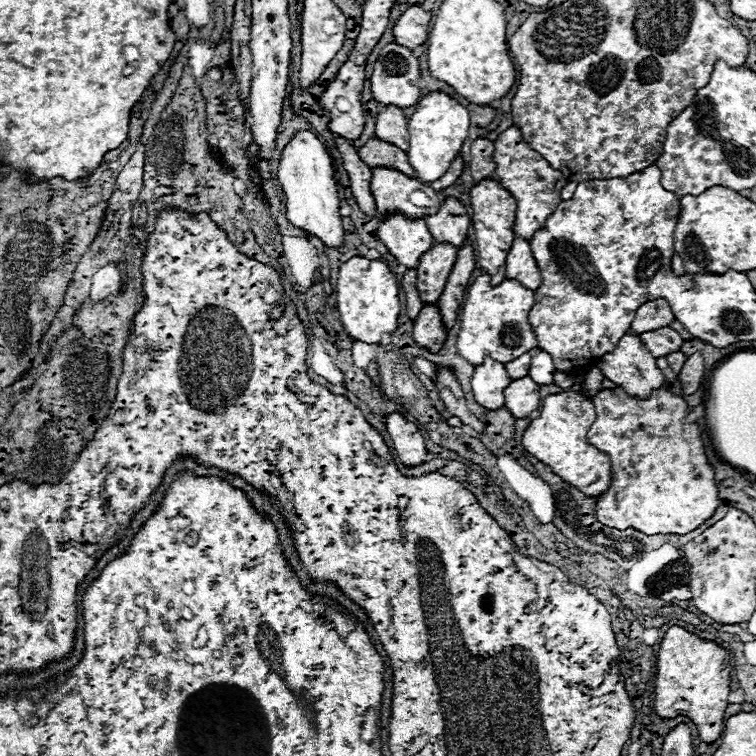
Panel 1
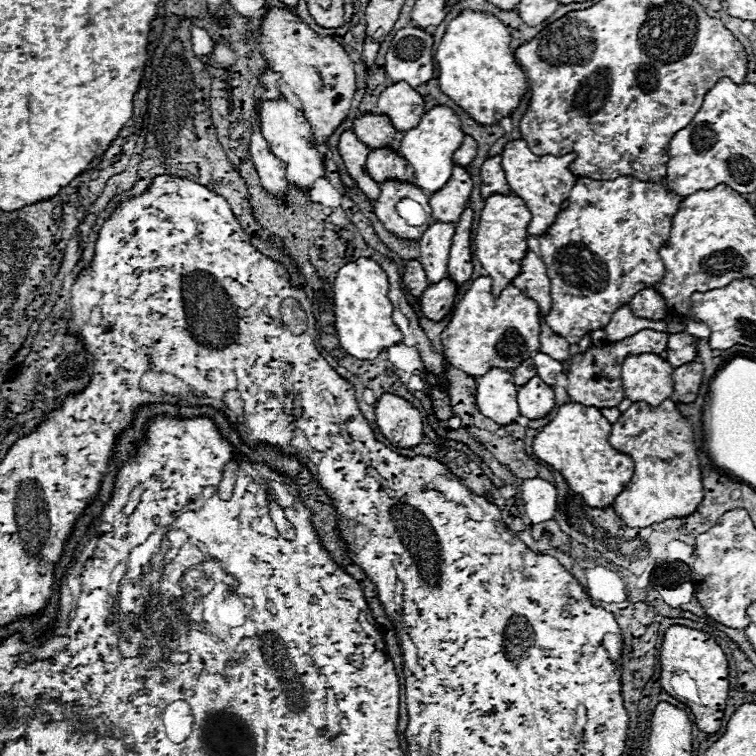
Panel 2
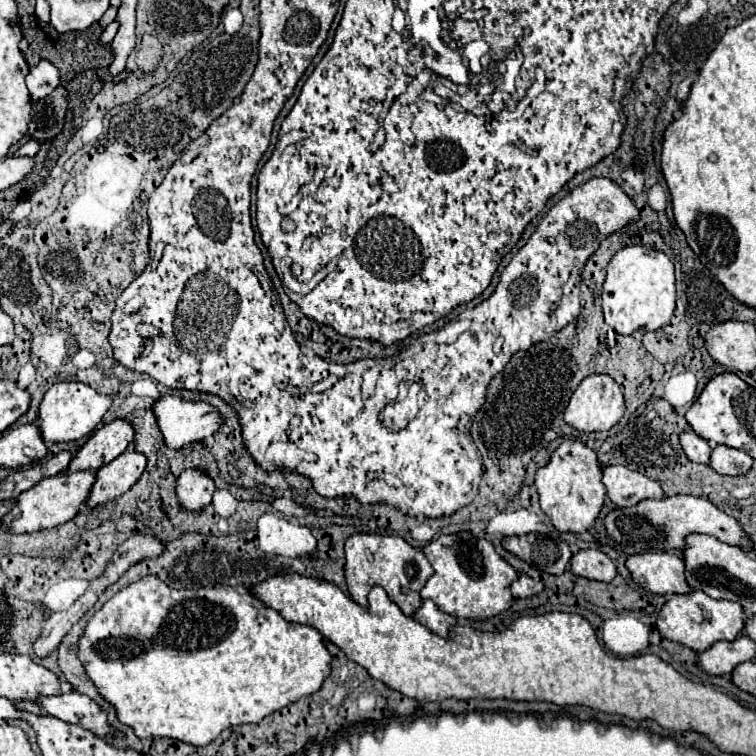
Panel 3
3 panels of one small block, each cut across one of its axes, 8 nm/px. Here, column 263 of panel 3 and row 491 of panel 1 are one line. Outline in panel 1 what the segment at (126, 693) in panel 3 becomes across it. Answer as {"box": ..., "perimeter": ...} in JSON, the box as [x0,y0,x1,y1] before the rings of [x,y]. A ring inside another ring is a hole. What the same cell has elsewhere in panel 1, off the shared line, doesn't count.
{"box":[586,386,718,536],"perimeter":[[[620,386],[612,390],[600,390],[592,398],[596,420],[588,430],[586,438],[592,446],[606,452],[612,460],[612,482],[610,488],[596,498],[596,520],[604,526],[626,530],[636,528],[648,536],[654,534],[686,534],[708,520],[718,508],[718,486],[714,468],[706,458],[702,444],[702,428],[696,422],[688,422],[688,402],[670,392],[668,386],[656,388],[648,398],[640,400],[630,396]]]}

